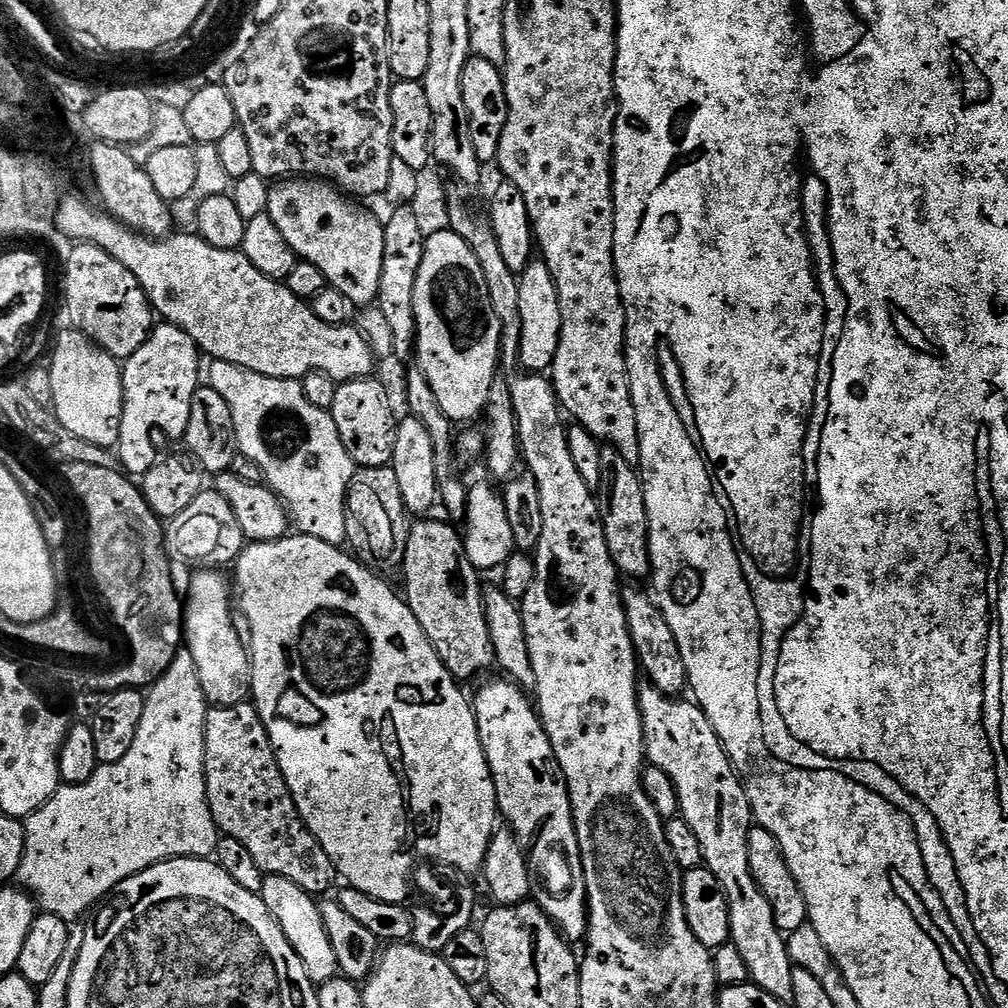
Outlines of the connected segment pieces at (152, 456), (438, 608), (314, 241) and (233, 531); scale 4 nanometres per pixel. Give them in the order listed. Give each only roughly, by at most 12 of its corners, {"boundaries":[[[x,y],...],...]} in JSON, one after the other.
{"boundaries":[[[153,327],[122,364],[118,464],[140,478],[152,432],[183,437],[202,353],[181,328]],[[409,527],[402,592],[457,681],[491,669],[481,573],[461,533]],[[319,178],[271,185],[266,215],[357,306],[375,305],[384,226]],[[201,492],[166,524],[172,558],[224,566],[246,547],[230,502]]]}

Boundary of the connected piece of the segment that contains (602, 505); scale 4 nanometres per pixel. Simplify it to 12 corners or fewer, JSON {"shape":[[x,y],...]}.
{"shape":[[601,449],[596,489],[607,549],[623,576],[651,573],[644,485]]}

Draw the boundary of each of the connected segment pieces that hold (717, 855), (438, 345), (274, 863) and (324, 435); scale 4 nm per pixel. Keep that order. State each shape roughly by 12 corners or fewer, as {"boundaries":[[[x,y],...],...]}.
{"boundaries":[[[641,687],[647,763],[726,890],[751,983],[794,965],[750,870],[754,817],[699,704]],[[458,233],[424,241],[414,356],[454,422],[485,415],[500,320]],[[255,704],[209,707],[217,829],[270,876],[331,893]],[[221,360],[207,383],[295,531],[348,539],[358,466],[300,380]]]}

